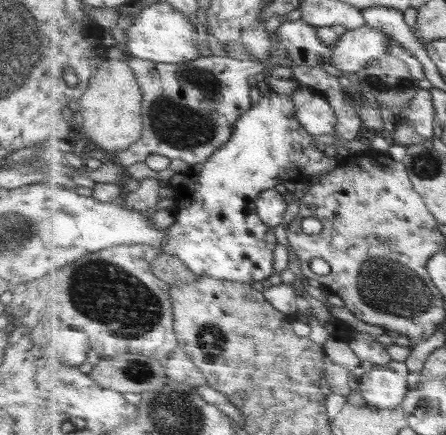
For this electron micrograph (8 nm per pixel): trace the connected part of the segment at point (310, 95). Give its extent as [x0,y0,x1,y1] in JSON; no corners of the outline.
[291,87,340,135]

